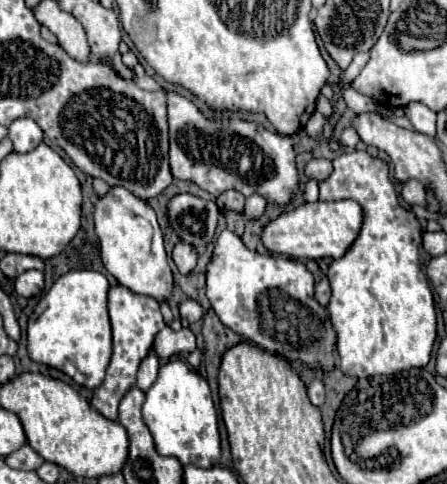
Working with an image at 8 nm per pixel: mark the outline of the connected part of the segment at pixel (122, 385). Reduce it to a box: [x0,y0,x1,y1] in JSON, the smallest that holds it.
[92,285,164,421]

